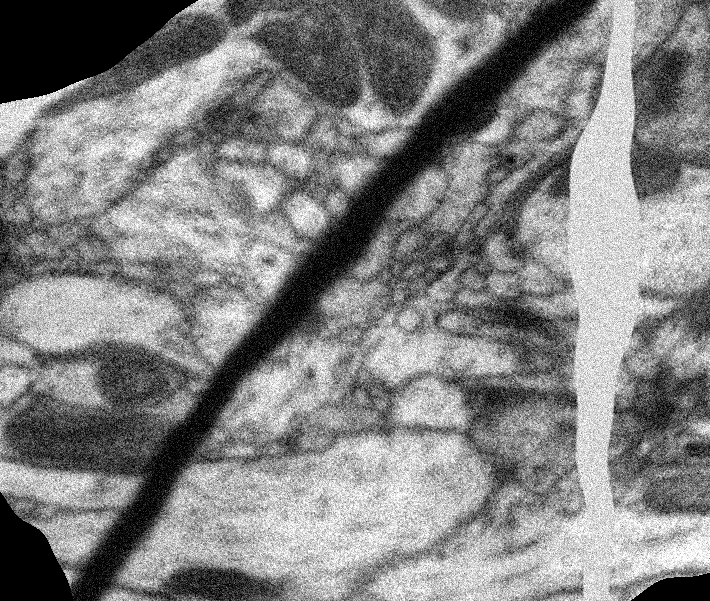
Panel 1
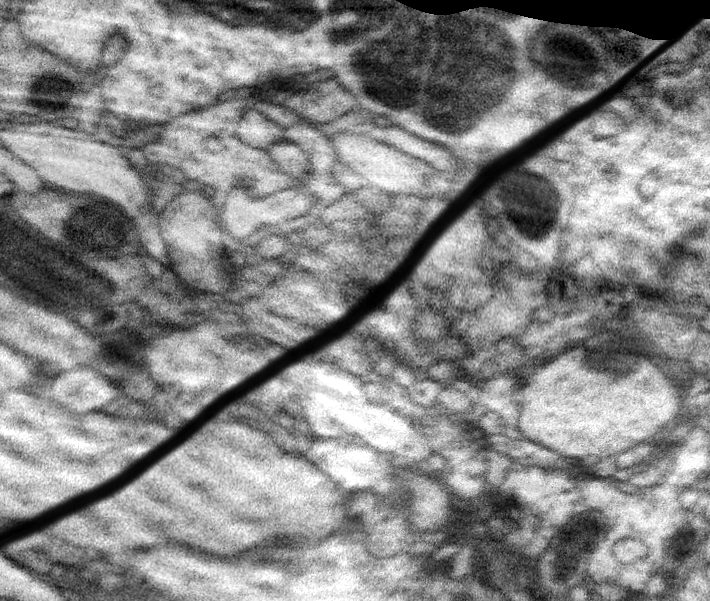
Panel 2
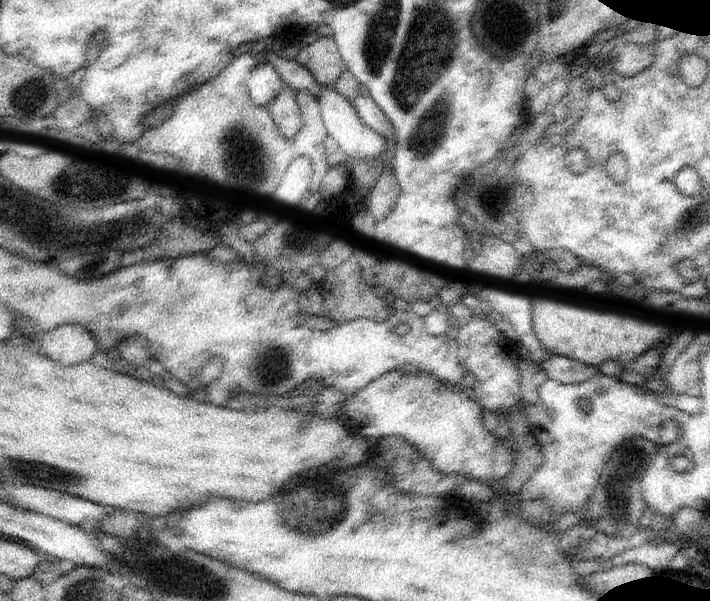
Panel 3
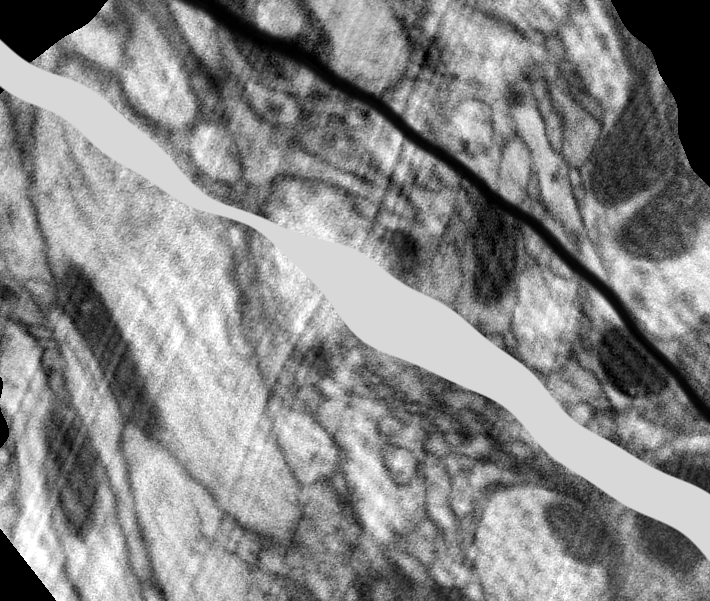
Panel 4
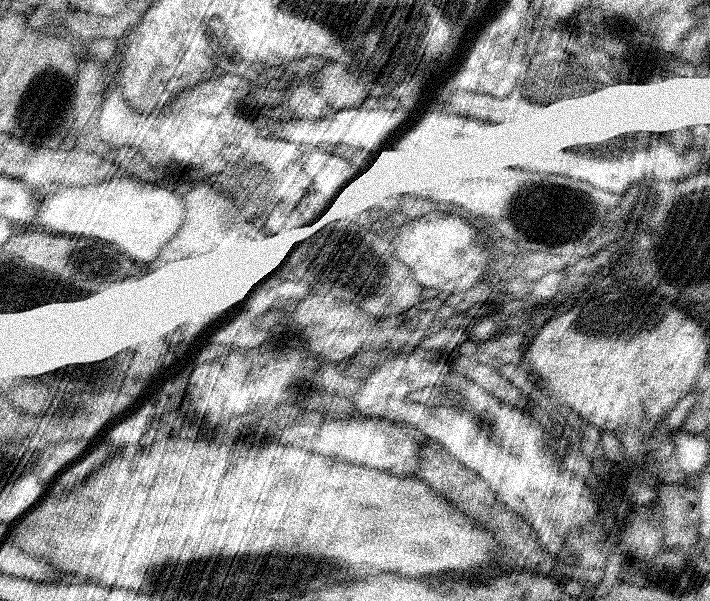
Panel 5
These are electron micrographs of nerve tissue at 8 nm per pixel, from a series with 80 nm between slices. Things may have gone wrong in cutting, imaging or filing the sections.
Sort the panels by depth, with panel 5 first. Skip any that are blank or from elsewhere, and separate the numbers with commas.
5, 4, 1, 2, 3

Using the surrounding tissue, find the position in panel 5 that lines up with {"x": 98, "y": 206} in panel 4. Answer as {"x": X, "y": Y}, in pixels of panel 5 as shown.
{"x": 92, "y": 521}

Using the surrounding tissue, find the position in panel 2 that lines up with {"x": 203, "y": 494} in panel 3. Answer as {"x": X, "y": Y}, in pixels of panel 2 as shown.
{"x": 151, "y": 526}

